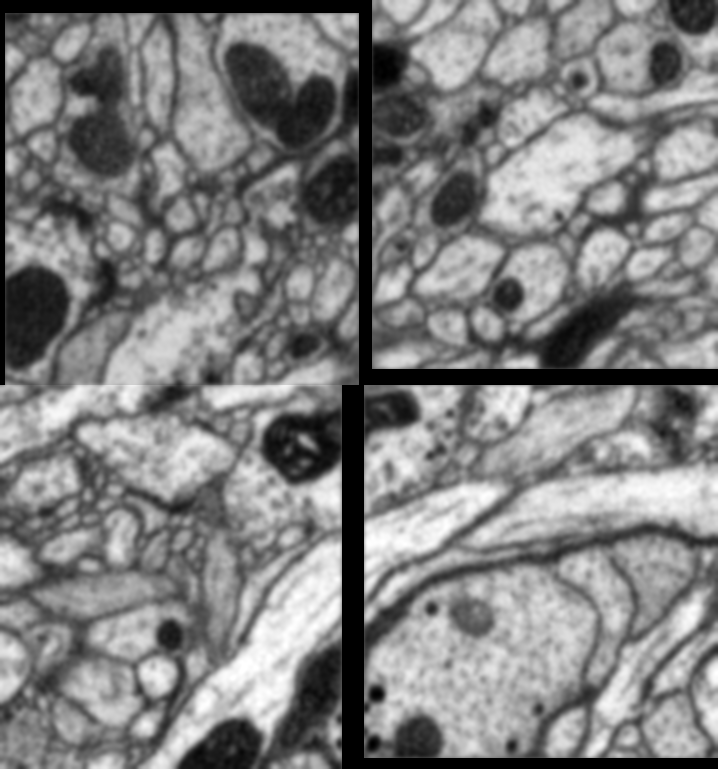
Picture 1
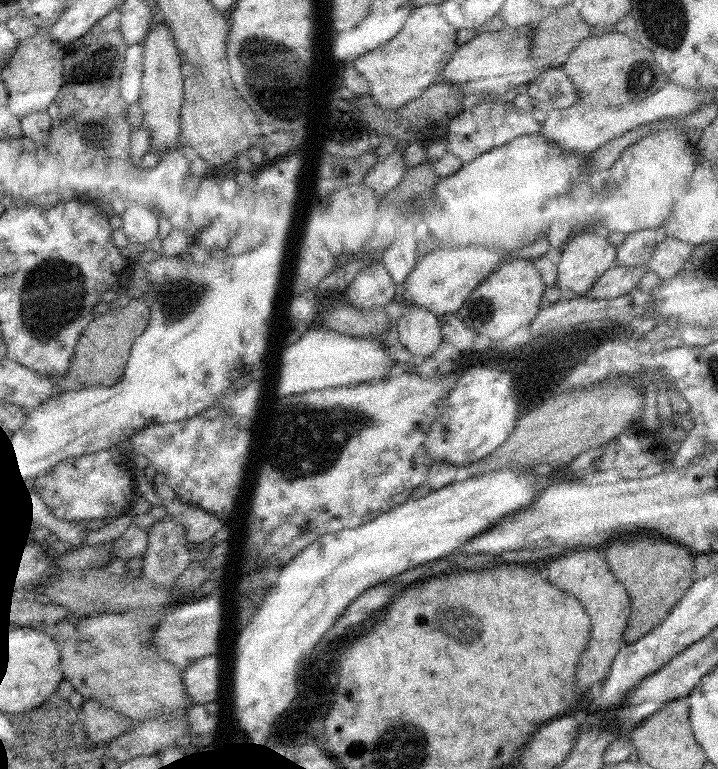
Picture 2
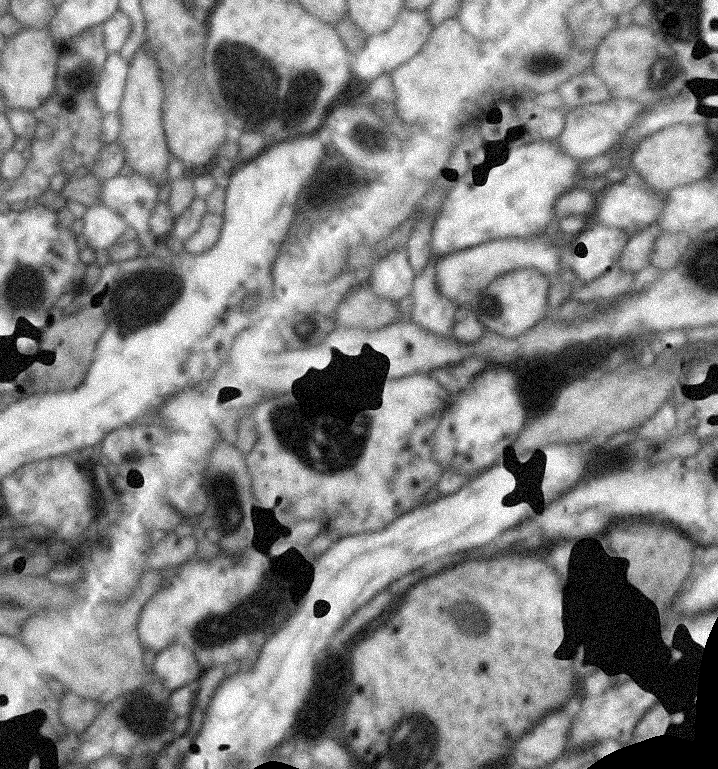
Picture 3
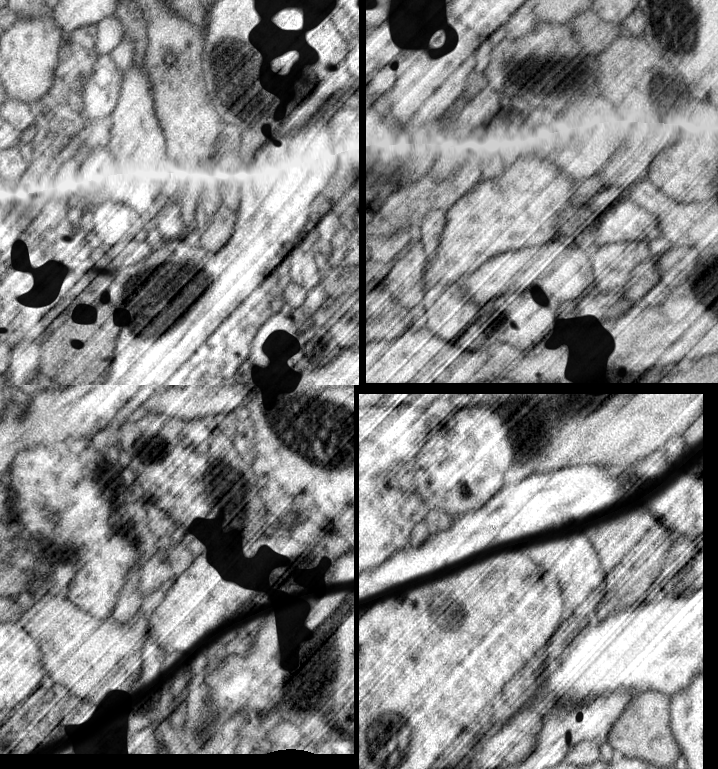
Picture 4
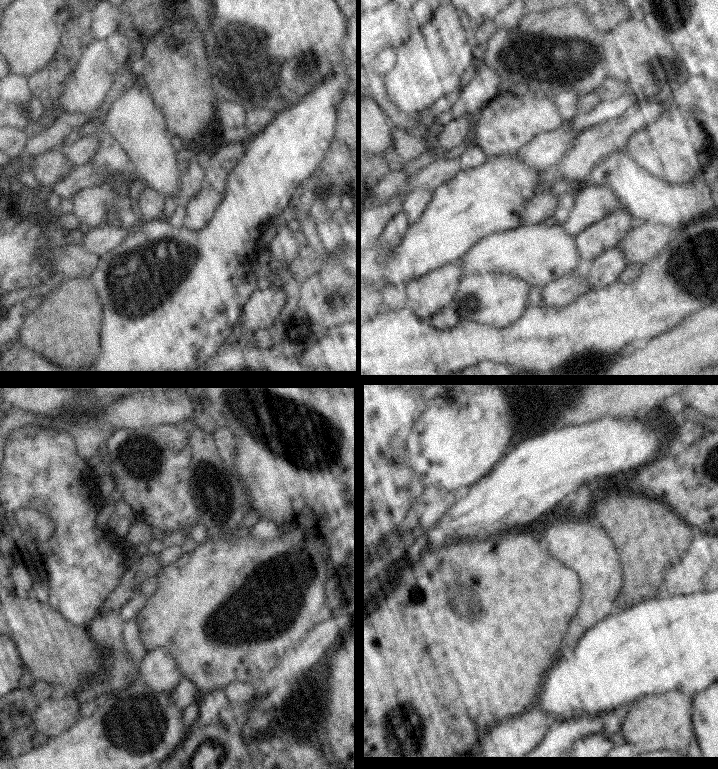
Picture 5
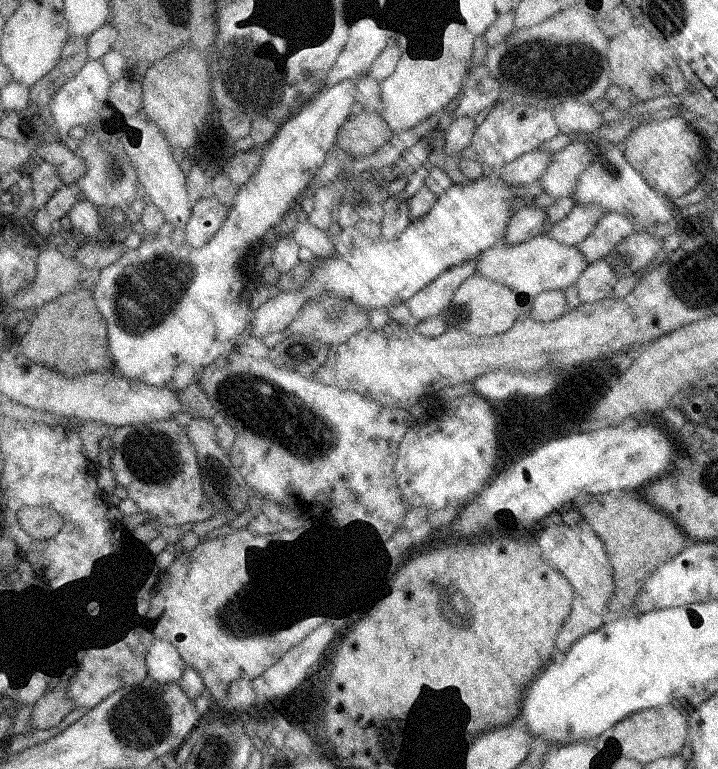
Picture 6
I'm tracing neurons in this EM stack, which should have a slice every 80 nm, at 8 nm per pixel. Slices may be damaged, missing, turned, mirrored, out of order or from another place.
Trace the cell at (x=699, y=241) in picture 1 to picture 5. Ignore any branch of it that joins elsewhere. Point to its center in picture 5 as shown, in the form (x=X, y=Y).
(x=639, y=245)

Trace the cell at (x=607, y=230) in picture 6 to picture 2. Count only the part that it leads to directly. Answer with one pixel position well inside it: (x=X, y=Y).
(x=585, y=256)

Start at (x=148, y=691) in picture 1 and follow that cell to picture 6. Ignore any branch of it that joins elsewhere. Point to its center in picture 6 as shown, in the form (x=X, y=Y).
(x=165, y=665)

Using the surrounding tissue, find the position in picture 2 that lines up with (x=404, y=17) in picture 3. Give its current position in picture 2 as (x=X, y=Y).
(x=370, y=6)

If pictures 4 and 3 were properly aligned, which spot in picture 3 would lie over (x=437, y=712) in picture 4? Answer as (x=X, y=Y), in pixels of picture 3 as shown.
(x=457, y=713)

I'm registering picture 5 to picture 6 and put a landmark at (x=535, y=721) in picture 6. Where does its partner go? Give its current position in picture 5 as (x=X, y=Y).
(x=540, y=709)

